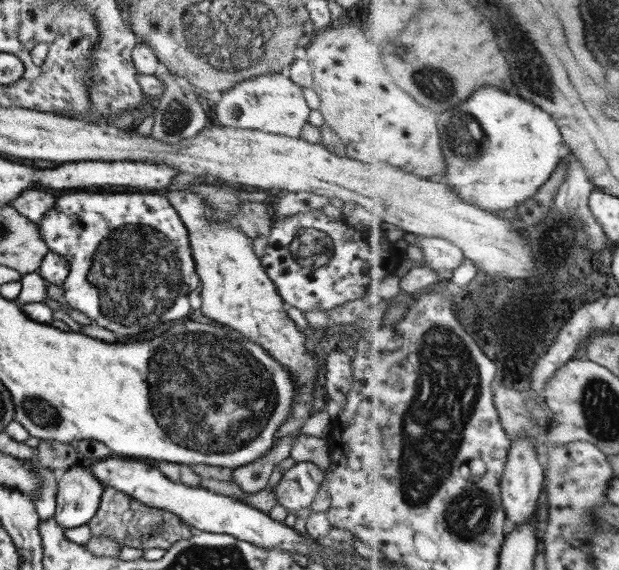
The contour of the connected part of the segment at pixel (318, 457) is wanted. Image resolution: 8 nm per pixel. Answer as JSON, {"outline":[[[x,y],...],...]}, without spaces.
{"outline":[[[300,433],[294,439],[290,457],[295,462],[311,462],[318,465],[324,474],[328,472],[329,463],[329,448],[325,439],[313,437],[312,435],[303,435]]]}

